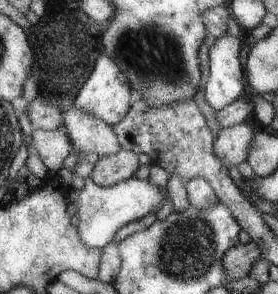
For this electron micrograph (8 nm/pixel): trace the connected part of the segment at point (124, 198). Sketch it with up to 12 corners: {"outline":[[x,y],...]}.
{"outline":[[148,178],[70,187],[85,246],[101,249],[167,195]]}

